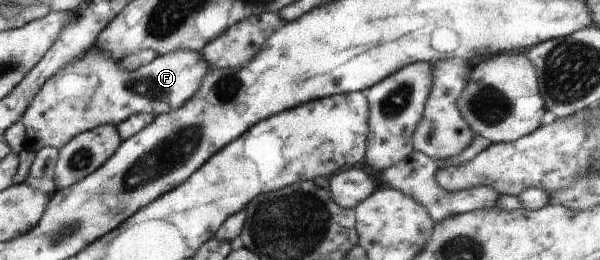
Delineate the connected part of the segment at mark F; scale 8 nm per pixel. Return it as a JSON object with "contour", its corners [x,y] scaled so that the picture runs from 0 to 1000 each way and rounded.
{"contour":[[[152,185],[132,231],[98,265],[57,362],[33,454],[43,500],[42,569],[58,585],[72,565],[100,573],[130,515],[158,488],[195,485],[223,438],[262,446],[295,423],[332,346],[348,281],[350,254],[333,200],[298,188],[213,273],[200,235]]]}

